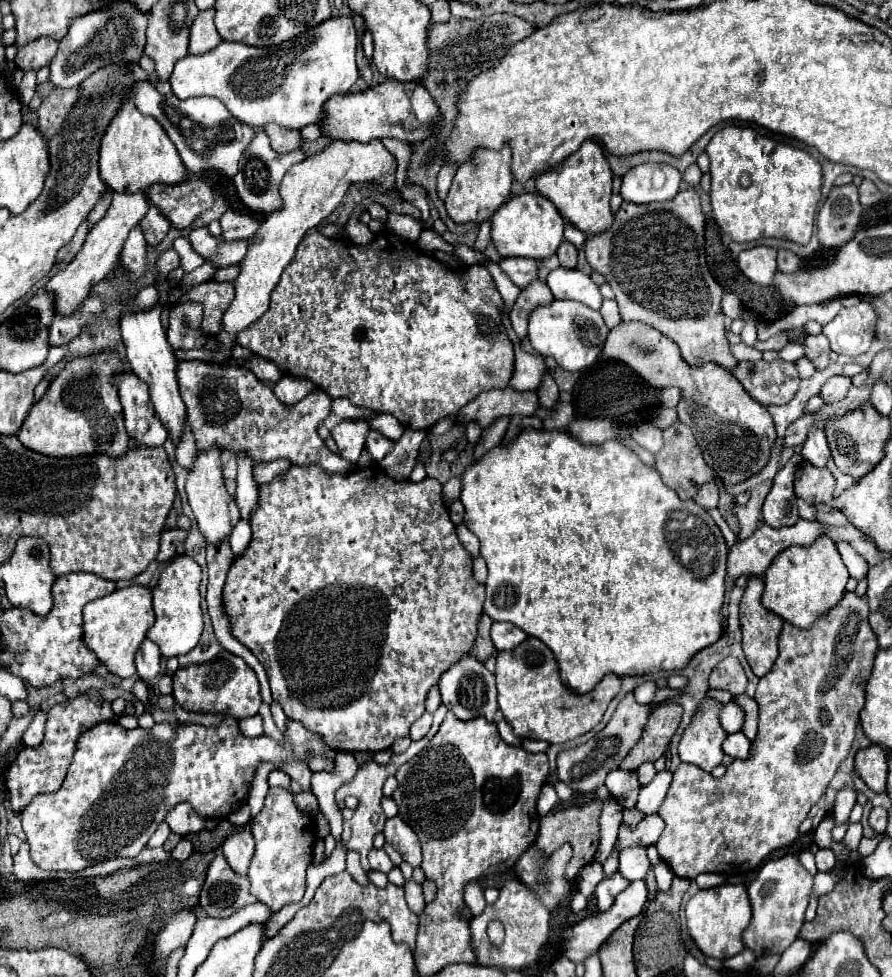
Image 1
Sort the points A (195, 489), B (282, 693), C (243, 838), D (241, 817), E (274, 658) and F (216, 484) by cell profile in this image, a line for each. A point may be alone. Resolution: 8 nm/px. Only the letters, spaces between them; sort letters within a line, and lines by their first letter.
A F
B E
C
D

